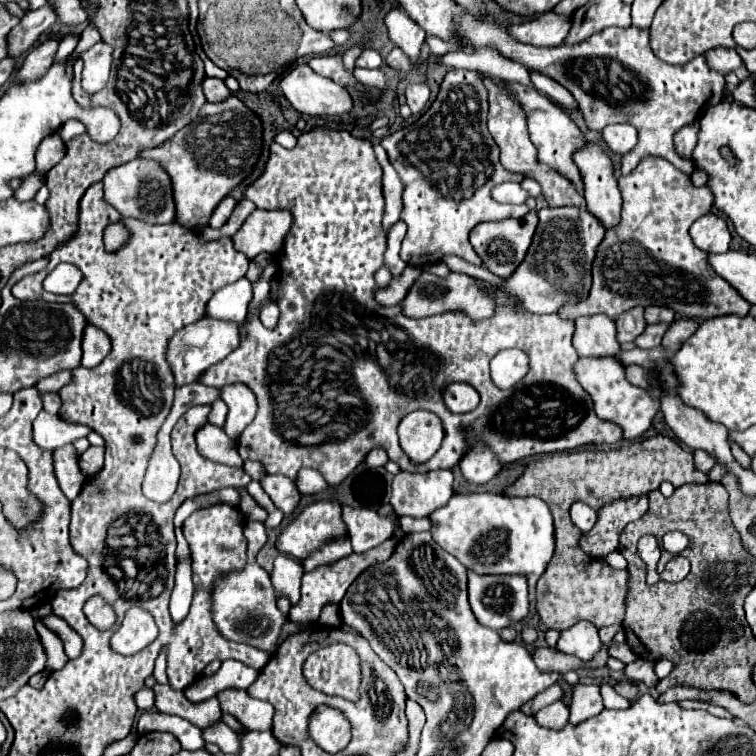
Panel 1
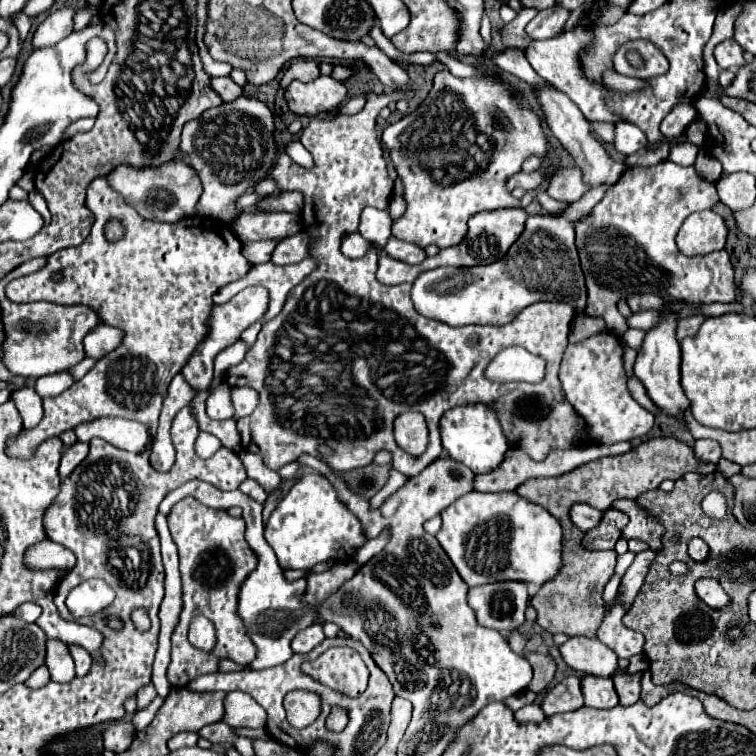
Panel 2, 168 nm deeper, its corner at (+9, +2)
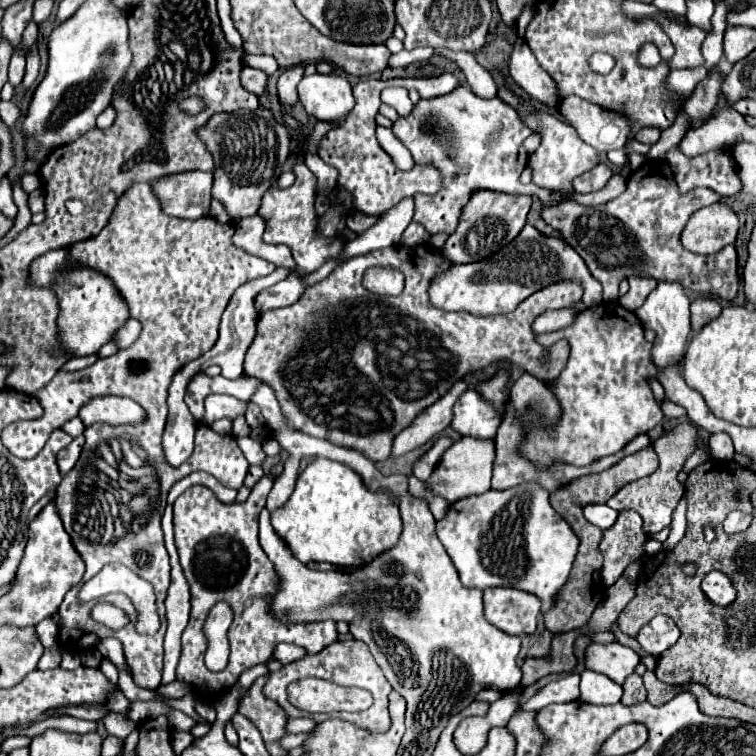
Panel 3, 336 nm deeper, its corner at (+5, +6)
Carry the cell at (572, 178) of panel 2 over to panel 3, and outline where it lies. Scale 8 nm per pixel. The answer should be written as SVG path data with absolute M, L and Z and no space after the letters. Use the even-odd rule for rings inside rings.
M597 164L597 166L591 168L589 172L577 176L577 178L573 180L573 190L575 190L575 192L581 192L581 194L593 192L593 190L601 190L611 176L613 176L613 172L611 172L609 166Z

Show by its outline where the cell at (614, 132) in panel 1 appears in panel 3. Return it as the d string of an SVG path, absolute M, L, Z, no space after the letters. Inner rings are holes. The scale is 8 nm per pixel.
M647 126L647 128L641 128L641 130L635 134L635 140L653 146L653 144L659 140L659 136L661 136L661 130L659 130L659 128L651 128L651 126Z

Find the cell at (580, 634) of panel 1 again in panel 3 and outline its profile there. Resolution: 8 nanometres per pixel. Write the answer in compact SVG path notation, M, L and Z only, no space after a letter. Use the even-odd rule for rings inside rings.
M617 642L611 644L589 644L585 650L585 668L605 674L611 680L623 684L625 678L639 664L639 654Z

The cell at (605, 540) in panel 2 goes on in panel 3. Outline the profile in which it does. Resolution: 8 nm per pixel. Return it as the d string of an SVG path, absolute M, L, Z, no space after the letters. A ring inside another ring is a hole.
M621 510L615 524L603 532L603 538L599 542L599 550L603 554L603 582L605 586L611 586L617 582L621 572L629 562L641 560L643 542L647 536L641 530L641 516L633 510Z

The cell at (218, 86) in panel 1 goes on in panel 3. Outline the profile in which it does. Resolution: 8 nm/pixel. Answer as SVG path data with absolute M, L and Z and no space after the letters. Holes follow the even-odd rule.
M245 66L241 70L241 86L247 92L259 96L265 90L265 84L267 84L267 74L263 74L261 70L255 70L255 68L249 68L249 66Z

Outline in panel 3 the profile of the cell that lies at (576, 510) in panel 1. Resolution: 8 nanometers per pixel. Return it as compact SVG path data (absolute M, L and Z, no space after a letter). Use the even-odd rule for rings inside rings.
M589 504L583 508L583 516L587 518L587 522L599 526L601 530L607 530L615 524L617 512L613 508L609 508L607 504Z

